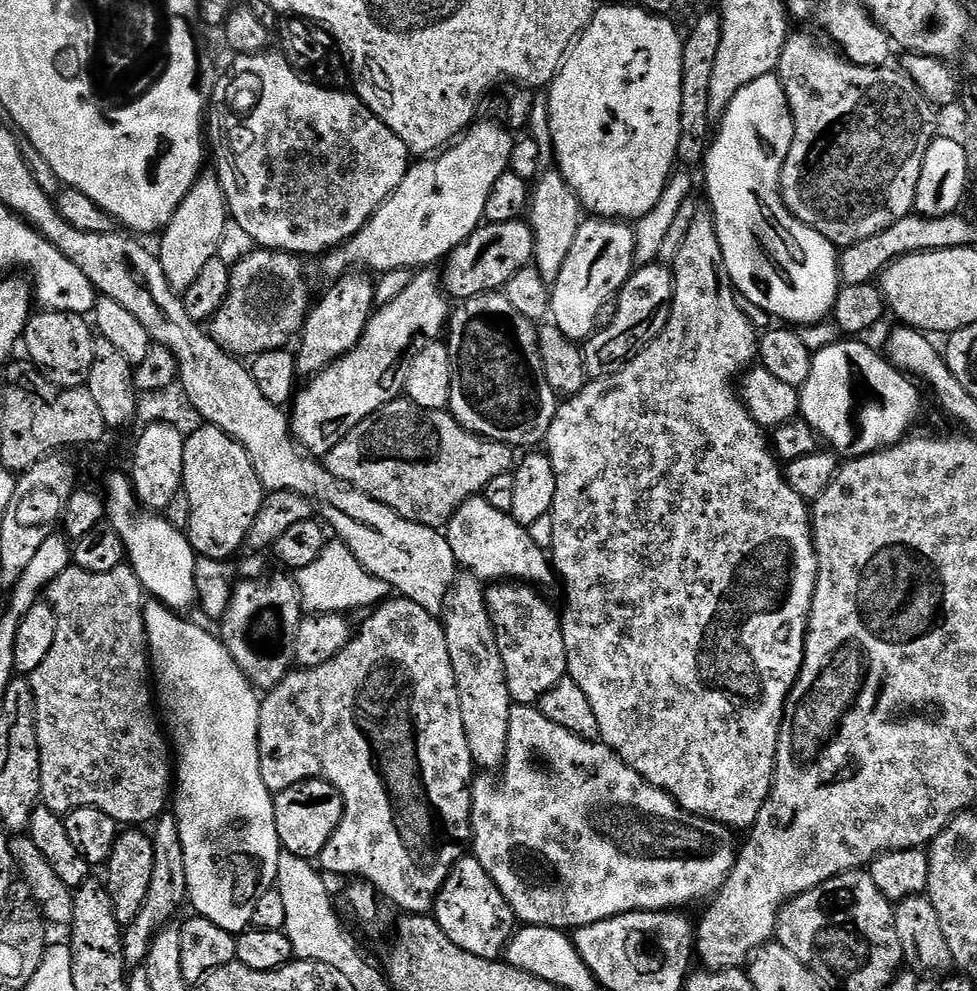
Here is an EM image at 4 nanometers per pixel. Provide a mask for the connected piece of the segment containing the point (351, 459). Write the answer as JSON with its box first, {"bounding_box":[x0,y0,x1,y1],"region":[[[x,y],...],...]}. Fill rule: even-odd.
{"bounding_box":[322,398,514,529],"region":[[[406,398],[392,400],[382,406],[370,418],[358,422],[334,450],[323,457],[322,463],[328,472],[349,489],[366,494],[402,514],[410,522],[447,529],[450,518],[471,498],[483,493],[484,487],[498,478],[498,474],[512,472],[514,468],[514,449],[509,444],[499,444],[484,436],[468,432],[445,410],[426,410]]]}

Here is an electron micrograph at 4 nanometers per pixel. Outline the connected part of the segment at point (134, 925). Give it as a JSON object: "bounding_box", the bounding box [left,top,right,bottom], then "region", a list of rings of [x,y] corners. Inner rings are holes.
{"bounding_box":[123,814,188,966],"region":[[[164,814],[155,821],[154,827],[150,832],[152,845],[154,846],[154,874],[150,874],[150,890],[146,890],[146,902],[142,902],[142,910],[123,929],[124,933],[124,963],[128,966],[143,965],[144,959],[150,954],[152,939],[161,928],[169,923],[168,920],[180,908],[180,903],[185,903],[188,895],[188,883],[186,882],[186,862],[182,854],[182,840],[178,838],[178,822],[175,815]]]}

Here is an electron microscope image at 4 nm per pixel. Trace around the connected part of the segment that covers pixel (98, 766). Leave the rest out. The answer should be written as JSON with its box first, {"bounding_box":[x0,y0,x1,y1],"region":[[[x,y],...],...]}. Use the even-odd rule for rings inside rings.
{"bounding_box":[30,563,174,826],"region":[[[127,563],[118,565],[114,570],[106,570],[106,574],[94,574],[73,566],[62,574],[58,574],[58,578],[54,578],[54,582],[47,590],[46,600],[56,612],[57,632],[54,634],[54,642],[50,647],[50,652],[46,654],[42,664],[30,675],[33,714],[36,720],[37,744],[40,751],[40,800],[43,807],[50,809],[51,812],[61,814],[67,814],[79,808],[93,808],[94,810],[102,810],[102,814],[114,818],[117,825],[120,826],[151,825],[167,809],[164,808],[167,804],[169,807],[170,789],[174,784],[174,756],[170,751],[169,741],[162,731],[157,709],[154,707],[154,688],[150,683],[148,636],[144,625],[146,593],[140,584],[138,574],[134,574],[134,570]]]}

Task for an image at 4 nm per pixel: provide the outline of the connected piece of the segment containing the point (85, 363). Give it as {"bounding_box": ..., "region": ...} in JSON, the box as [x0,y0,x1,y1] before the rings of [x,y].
{"bounding_box":[22,310,96,390],"region":[[[40,310],[28,320],[22,348],[28,351],[27,359],[43,372],[53,386],[67,390],[87,385],[90,366],[94,366],[96,341],[93,325],[85,317],[73,312]]]}

